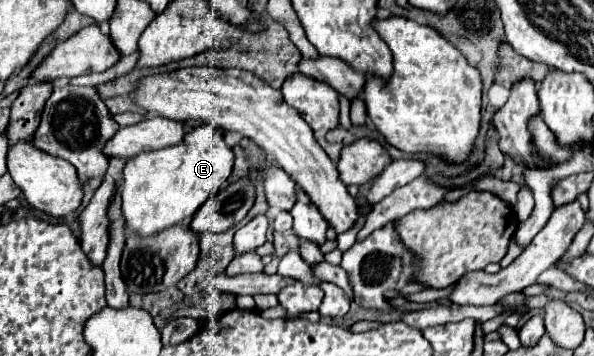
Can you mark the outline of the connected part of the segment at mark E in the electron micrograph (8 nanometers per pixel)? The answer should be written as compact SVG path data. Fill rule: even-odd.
M210 123L198 125L176 145L146 151L128 159L124 165L120 189L126 229L146 237L186 221L216 189L226 183L232 173L232 165L234 151L224 143L222 133Z

